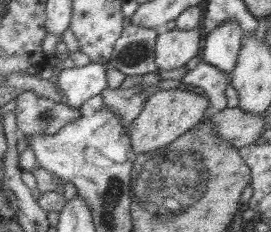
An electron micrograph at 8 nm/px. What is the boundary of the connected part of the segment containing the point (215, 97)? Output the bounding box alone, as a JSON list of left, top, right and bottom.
[181,60,230,111]

